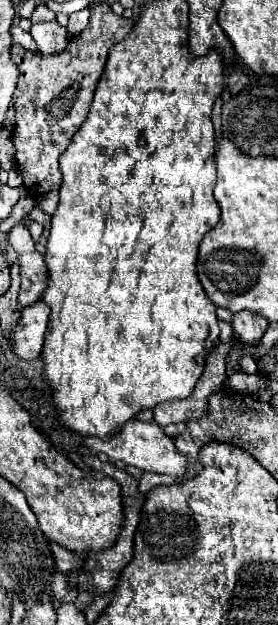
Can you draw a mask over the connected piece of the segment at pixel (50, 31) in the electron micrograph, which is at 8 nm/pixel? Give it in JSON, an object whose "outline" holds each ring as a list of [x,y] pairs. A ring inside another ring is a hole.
{"outline":[[[56,20],[44,24],[32,24],[30,34],[36,40],[38,50],[42,54],[58,54],[68,44],[68,32],[66,28],[58,26]]]}

